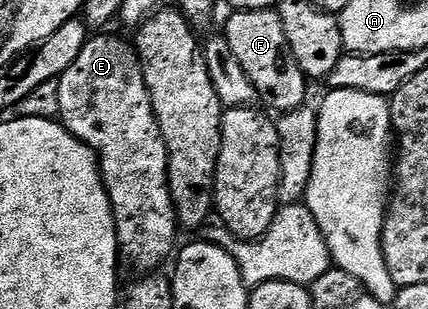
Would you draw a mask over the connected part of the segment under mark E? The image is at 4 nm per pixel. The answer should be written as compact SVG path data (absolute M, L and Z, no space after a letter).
M100 32L89 37L78 60L74 60L74 64L70 64L70 68L66 68L58 80L59 121L75 138L92 149L100 163L100 177L104 179L116 221L119 257L123 261L125 258L134 269L140 270L136 272L156 272L168 257L173 257L172 249L176 246L178 231L176 209L168 187L168 149L156 119L150 92L146 88L135 45L129 39L127 42L124 38L115 38L108 33Z

